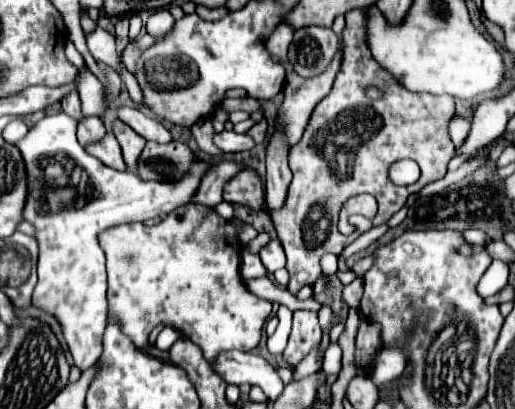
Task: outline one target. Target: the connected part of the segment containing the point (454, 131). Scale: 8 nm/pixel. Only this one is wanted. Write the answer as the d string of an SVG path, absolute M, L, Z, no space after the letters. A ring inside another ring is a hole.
M454 117L454 119L450 121L450 137L452 137L452 141L454 141L456 147L460 147L462 141L466 141L466 133L468 133L468 131L470 131L470 125L468 125L466 119Z

